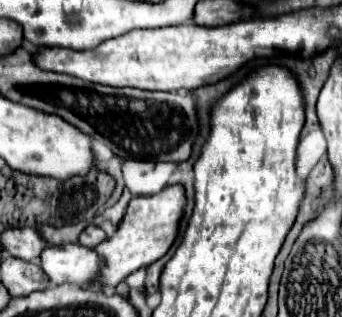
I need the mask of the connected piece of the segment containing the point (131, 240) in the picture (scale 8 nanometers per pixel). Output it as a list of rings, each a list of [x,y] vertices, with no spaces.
[[[182,184],[166,186],[162,192],[158,192],[154,196],[132,198],[128,204],[128,210],[120,222],[118,232],[94,248],[96,252],[100,252],[100,256],[104,256],[104,268],[100,270],[96,288],[116,286],[134,270],[138,270],[142,266],[150,266],[152,262],[160,260],[170,250],[170,246],[174,244],[174,240],[178,236],[184,210],[186,210],[186,192],[184,192]]]

